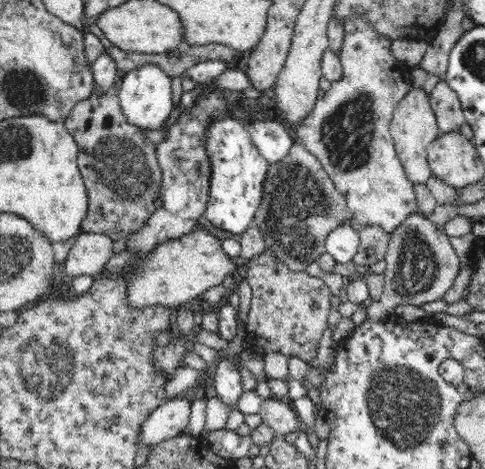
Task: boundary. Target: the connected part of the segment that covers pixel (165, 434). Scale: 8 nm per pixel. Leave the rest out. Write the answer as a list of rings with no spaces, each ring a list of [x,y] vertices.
[[[182,397],[167,399],[142,422],[137,449],[151,449],[170,438],[185,433],[190,418],[190,401]]]

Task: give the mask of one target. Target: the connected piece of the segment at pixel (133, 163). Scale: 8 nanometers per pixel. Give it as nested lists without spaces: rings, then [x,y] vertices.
[[[114,92],[100,98],[83,99],[74,105],[63,122],[78,145],[77,165],[88,193],[86,218],[80,224],[82,233],[106,233],[114,241],[134,235],[155,213],[154,202],[159,199],[162,171],[157,161],[155,143],[146,138],[139,126],[128,122]]]

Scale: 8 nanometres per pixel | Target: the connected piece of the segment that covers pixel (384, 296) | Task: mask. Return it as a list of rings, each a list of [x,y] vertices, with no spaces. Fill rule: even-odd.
[[[416,210],[416,212],[410,212],[390,236],[391,238],[385,256],[386,270],[383,276],[385,282],[384,288],[382,294],[379,296],[379,300],[366,307],[364,321],[386,321],[394,315],[396,306],[402,304],[419,307],[424,302],[440,300],[446,294],[446,290],[452,286],[454,278],[460,272],[460,261],[458,261],[458,256],[454,249],[452,249],[445,232],[438,229],[421,211]]]

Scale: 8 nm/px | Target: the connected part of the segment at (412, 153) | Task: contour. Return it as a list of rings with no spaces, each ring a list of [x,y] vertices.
[[[413,85],[406,94],[406,98],[396,105],[389,129],[391,130],[396,154],[398,154],[410,182],[426,184],[428,179],[434,175],[427,161],[427,149],[441,132],[437,125],[436,115],[429,104],[429,98],[419,85]]]

